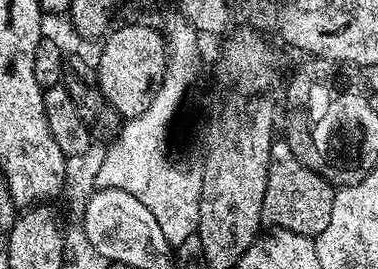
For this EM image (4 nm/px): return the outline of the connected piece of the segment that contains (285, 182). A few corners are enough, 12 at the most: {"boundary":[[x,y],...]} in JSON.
{"boundary":[[272,140],[264,226],[316,239],[336,190]]}

